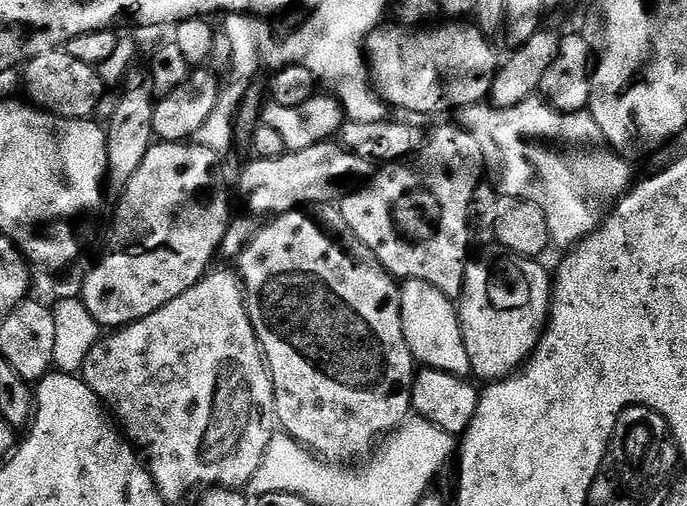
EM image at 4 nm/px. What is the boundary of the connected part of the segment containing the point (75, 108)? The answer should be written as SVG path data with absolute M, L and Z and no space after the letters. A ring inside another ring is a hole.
M67 50L35 56L23 65L22 88L25 93L28 91L27 99L35 107L67 120L89 119L106 95L106 85L99 71L86 66L86 62L78 62L78 58L70 58Z

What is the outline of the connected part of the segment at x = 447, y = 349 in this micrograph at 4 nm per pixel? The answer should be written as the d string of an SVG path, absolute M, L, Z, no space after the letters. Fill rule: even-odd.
M406 280L400 288L400 313L406 346L410 346L417 365L459 377L471 373L470 354L466 354L466 342L460 333L460 314L453 297L442 294L442 290L430 286L430 282Z

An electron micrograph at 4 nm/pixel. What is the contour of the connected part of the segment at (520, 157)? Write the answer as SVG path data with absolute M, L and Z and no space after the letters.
M533 98L518 106L493 108L491 103L481 102L457 108L454 120L465 128L478 142L489 173L496 175L495 187L501 196L518 198L538 206L546 218L548 234L553 245L564 250L575 249L580 241L595 232L606 217L623 199L634 183L632 168L625 157L605 146L602 130L594 122L591 112L560 112L543 98Z

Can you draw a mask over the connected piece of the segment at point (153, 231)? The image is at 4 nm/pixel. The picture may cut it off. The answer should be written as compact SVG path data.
M156 142L149 148L129 185L115 201L116 217L108 236L108 253L101 264L89 270L84 280L84 305L101 329L119 330L145 320L208 275L234 216L228 209L228 192L220 177L220 162L220 154L195 142Z

